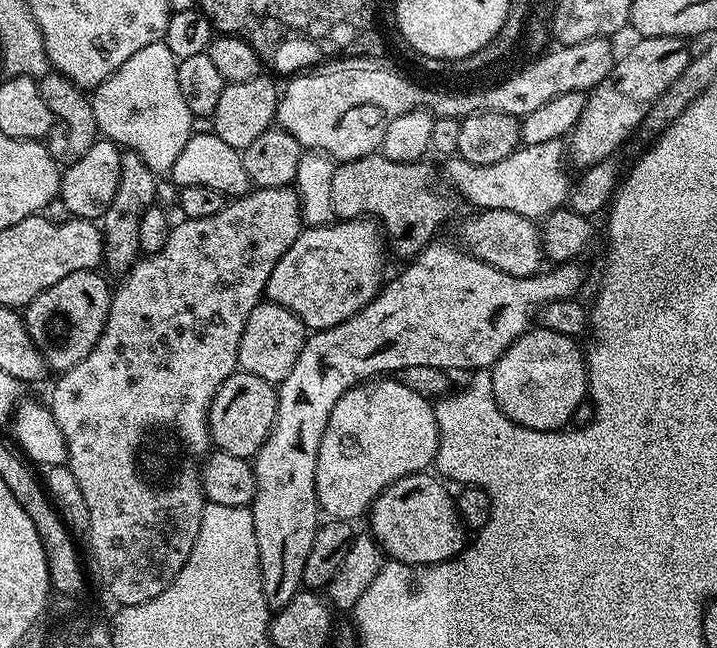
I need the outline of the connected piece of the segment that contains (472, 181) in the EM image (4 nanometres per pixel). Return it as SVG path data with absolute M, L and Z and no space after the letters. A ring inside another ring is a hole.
M564 140L537 144L521 143L509 156L502 158L502 162L475 164L466 162L457 154L451 157L447 164L447 187L457 197L460 195L466 203L473 204L471 207L476 210L510 210L536 222L568 203L570 176L568 180L569 165L566 163Z

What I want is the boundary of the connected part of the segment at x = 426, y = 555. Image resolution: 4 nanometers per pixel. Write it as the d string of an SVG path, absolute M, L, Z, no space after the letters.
M425 470L398 478L398 482L386 486L386 490L378 494L366 520L372 523L370 534L383 548L385 557L403 564L441 564L464 551L466 525L460 519L453 493L448 493L447 486L443 479Z

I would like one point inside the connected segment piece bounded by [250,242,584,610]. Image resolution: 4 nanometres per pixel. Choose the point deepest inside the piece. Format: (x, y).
(446, 309)

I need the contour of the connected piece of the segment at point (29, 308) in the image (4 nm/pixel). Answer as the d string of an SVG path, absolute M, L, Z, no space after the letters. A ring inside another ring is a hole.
M78 270L74 274L66 274L62 282L54 282L54 286L42 290L42 294L38 294L38 298L34 298L23 309L26 330L42 354L45 365L51 371L53 368L53 373L59 374L82 362L82 358L94 350L106 326L113 289L110 284L108 288L100 274L96 270Z

